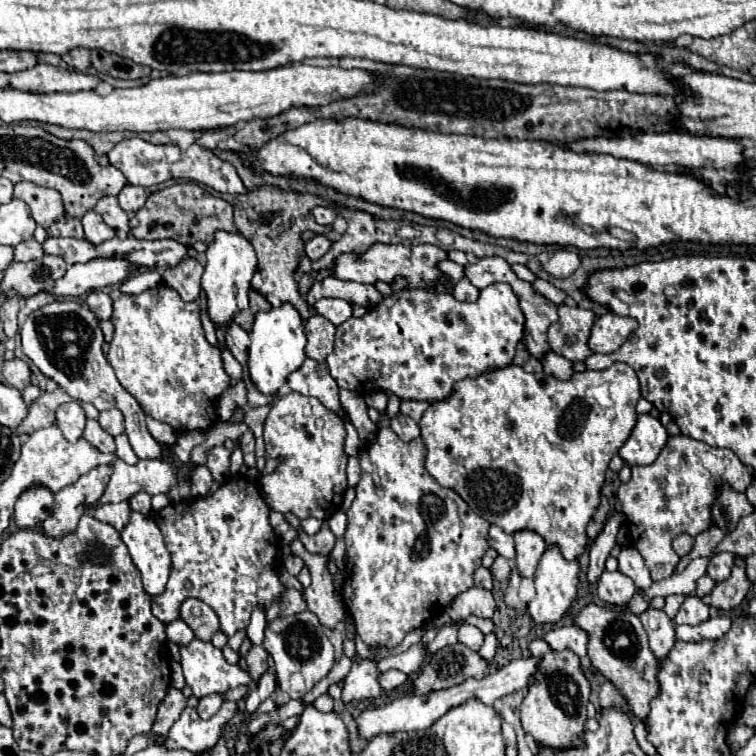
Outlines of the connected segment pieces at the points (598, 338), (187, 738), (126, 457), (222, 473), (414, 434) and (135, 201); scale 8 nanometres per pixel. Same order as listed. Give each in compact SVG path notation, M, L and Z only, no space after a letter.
M604 314L604 316L596 318L588 346L592 352L604 352L604 354L616 352L626 342L626 338L630 336L630 332L636 326L638 326L638 322L634 318Z
M224 702L220 712L216 714L216 718L202 720L194 708L186 706L184 712L180 714L180 718L164 734L162 748L166 748L166 750L184 748L184 750L202 752L202 750L216 744L222 726L228 724L228 720L234 716L234 712L236 712L236 704Z
M122 433L114 438L116 444L115 455L120 458L120 460L124 460L124 462L128 462L128 464L136 464L138 462L138 458L136 458L136 454L134 454L134 450L132 450L132 446L130 446L128 437L125 433Z
M214 446L208 452L208 468L212 470L212 476L216 482L224 482L224 478L228 476L228 468L230 468L230 450L224 446Z
M396 414L392 420L390 420L390 428L398 434L400 440L404 442L412 442L420 436L420 426L418 422L414 422L412 418L404 416L404 414Z
M132 184L124 186L124 188L122 188L122 192L118 194L120 208L122 208L124 212L128 212L128 214L132 214L132 212L140 210L140 208L144 206L146 198L148 198L148 190L146 190L146 188L142 188L142 186L132 186Z

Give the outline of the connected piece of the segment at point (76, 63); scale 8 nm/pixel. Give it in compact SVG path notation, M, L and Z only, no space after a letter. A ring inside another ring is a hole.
M84 48L70 50L68 54L62 56L62 60L64 60L70 68L82 72L82 70L86 70L86 68L90 66L90 50L84 50Z

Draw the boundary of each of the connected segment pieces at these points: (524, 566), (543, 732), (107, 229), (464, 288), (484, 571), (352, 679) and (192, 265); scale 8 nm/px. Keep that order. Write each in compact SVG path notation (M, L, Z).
M522 530L514 534L516 542L516 568L522 578L534 578L534 572L538 568L538 562L548 548L544 538L540 538L536 532Z
M572 650L564 652L548 652L558 654L544 660L544 668L540 668L538 684L528 688L528 696L522 702L522 728L532 734L534 742L552 748L552 750L568 750L568 748L584 748L582 736L586 732L586 704L590 696L590 684L580 668L580 660L572 654Z
M88 212L82 216L82 226L84 226L84 232L86 232L86 240L92 242L92 244L100 244L104 240L110 240L116 236L116 228L108 226L100 214L96 212Z
M466 278L458 280L456 286L454 286L454 290L452 290L452 296L456 300L470 300L472 302L472 300L478 298L478 294L480 294L480 290L474 284L470 284Z
M484 566L476 568L476 572L474 572L474 580L476 580L476 586L478 586L478 588L492 590L492 574L490 574L488 568L484 568Z
M356 654L356 660L352 664L350 674L342 682L342 704L354 702L354 700L366 700L368 694L378 694L380 696L380 686L378 686L378 668L376 662L362 660Z
M188 258L184 262L180 262L180 266L168 268L162 272L162 280L166 286L174 288L182 300L186 302L194 302L200 296L200 278L204 274L204 268L198 260Z

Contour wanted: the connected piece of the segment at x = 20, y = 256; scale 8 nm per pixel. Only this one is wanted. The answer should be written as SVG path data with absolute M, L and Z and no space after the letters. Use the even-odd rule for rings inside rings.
M36 240L20 242L18 246L14 246L14 260L18 260L18 262L30 262L30 260L36 260L42 256L44 256L44 248Z

